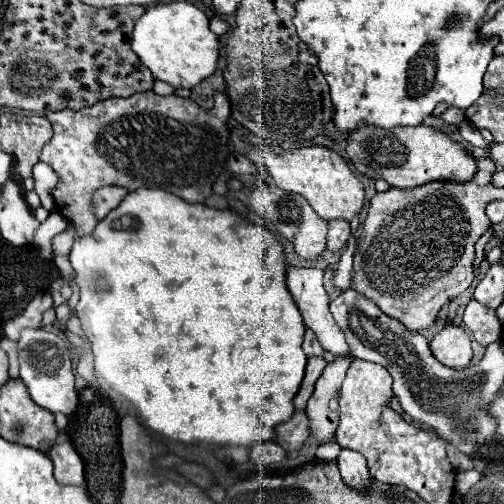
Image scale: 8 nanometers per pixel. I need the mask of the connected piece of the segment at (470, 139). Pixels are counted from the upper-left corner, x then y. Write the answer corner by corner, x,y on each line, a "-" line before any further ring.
464,120
464,122
460,124
460,134
462,134
462,138
464,138
470,146
474,146
474,148
484,148
484,150
490,148
490,144
484,142
484,138
480,136
478,128
474,128
468,120

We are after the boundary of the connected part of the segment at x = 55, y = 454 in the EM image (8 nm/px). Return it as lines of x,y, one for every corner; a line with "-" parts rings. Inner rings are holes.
60,442
48,452
54,462
54,478
60,484
84,484
84,464
70,442

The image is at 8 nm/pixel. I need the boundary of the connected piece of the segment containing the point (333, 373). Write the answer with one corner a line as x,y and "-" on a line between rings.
336,356
316,382
316,390
308,400
306,414
310,418
310,430
316,440
330,440
338,428
338,398
340,386
350,366
348,356

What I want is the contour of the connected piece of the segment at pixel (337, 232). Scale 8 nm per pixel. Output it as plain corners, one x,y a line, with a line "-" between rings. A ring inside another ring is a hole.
332,220
330,222
330,230
328,230
328,242
326,242
326,248
328,250
340,250
346,240
350,236
350,224
346,220

